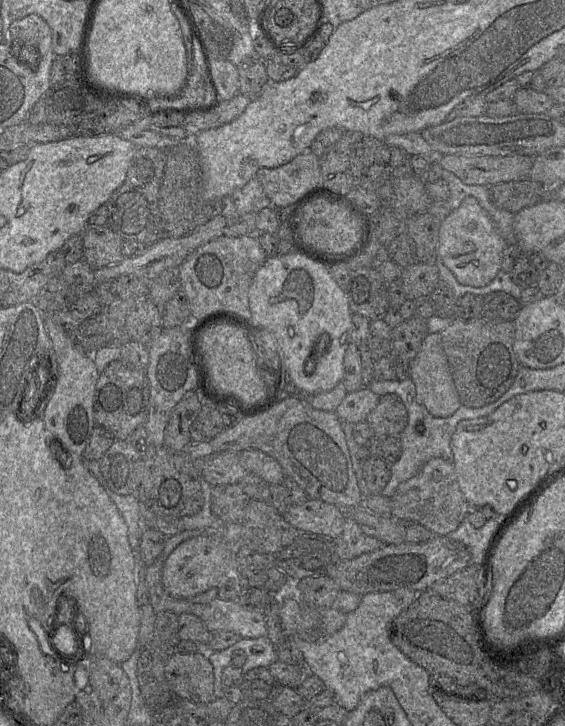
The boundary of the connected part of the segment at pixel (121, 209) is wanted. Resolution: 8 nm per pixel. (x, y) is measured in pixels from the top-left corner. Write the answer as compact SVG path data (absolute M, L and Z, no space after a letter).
M192 141L180 142L170 149L138 147L125 181L108 201L107 227L123 241L152 245L165 236L188 235L214 216L213 202L202 199L200 157Z

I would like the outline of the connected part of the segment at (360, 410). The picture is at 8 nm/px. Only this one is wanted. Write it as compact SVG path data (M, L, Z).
M369 387L347 393L335 413L342 422L351 424L363 422L377 406L379 399L380 396L371 391Z

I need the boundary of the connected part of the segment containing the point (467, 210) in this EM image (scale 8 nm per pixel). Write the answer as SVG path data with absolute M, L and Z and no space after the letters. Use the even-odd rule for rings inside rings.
M466 197L458 208L451 210L448 216L439 222L437 259L451 271L461 285L479 288L490 284L501 270L507 245L495 229L488 213L474 197Z

